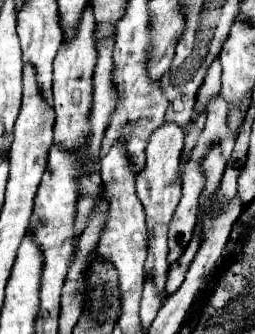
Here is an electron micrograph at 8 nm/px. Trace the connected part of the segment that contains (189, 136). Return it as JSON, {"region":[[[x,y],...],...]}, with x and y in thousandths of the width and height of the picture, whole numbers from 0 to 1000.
{"region":[[[792,329],[761,359],[745,359],[729,377],[722,377],[722,449],[714,449],[714,473],[706,473],[706,509],[698,509],[698,533],[714,539],[722,533],[722,509],[729,509],[729,485],[745,473],[745,455],[800,383],[800,365],[808,365],[808,329]]]}

